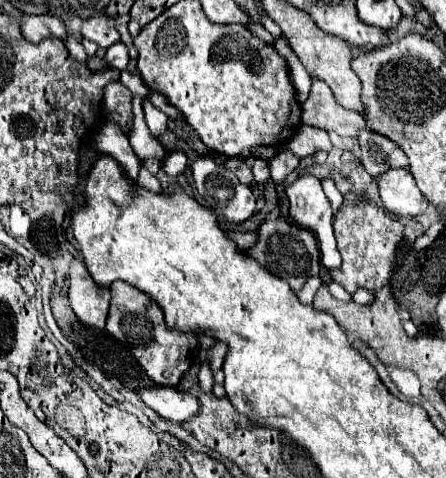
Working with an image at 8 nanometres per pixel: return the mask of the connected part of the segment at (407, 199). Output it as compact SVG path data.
M401 168L389 170L379 178L379 196L385 210L395 218L415 218L429 206L413 176Z

